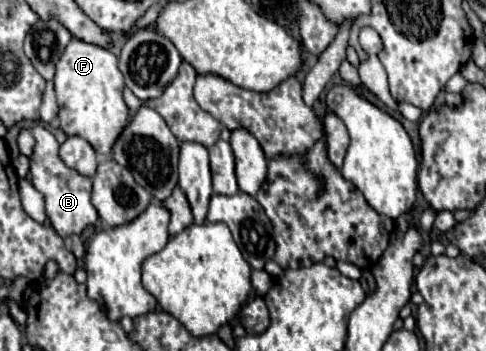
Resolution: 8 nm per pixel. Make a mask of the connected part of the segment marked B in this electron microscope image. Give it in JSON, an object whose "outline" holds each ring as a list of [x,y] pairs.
{"outline":[[[36,125],[32,129],[34,139],[36,139],[36,147],[34,147],[34,155],[30,159],[30,175],[32,175],[32,185],[44,195],[46,199],[46,215],[52,223],[52,227],[62,235],[80,235],[88,225],[94,225],[98,219],[98,213],[94,209],[94,205],[90,203],[90,193],[92,193],[92,181],[88,177],[78,175],[74,169],[68,169],[62,159],[58,157],[58,141],[54,139],[54,135],[42,127]]]}

